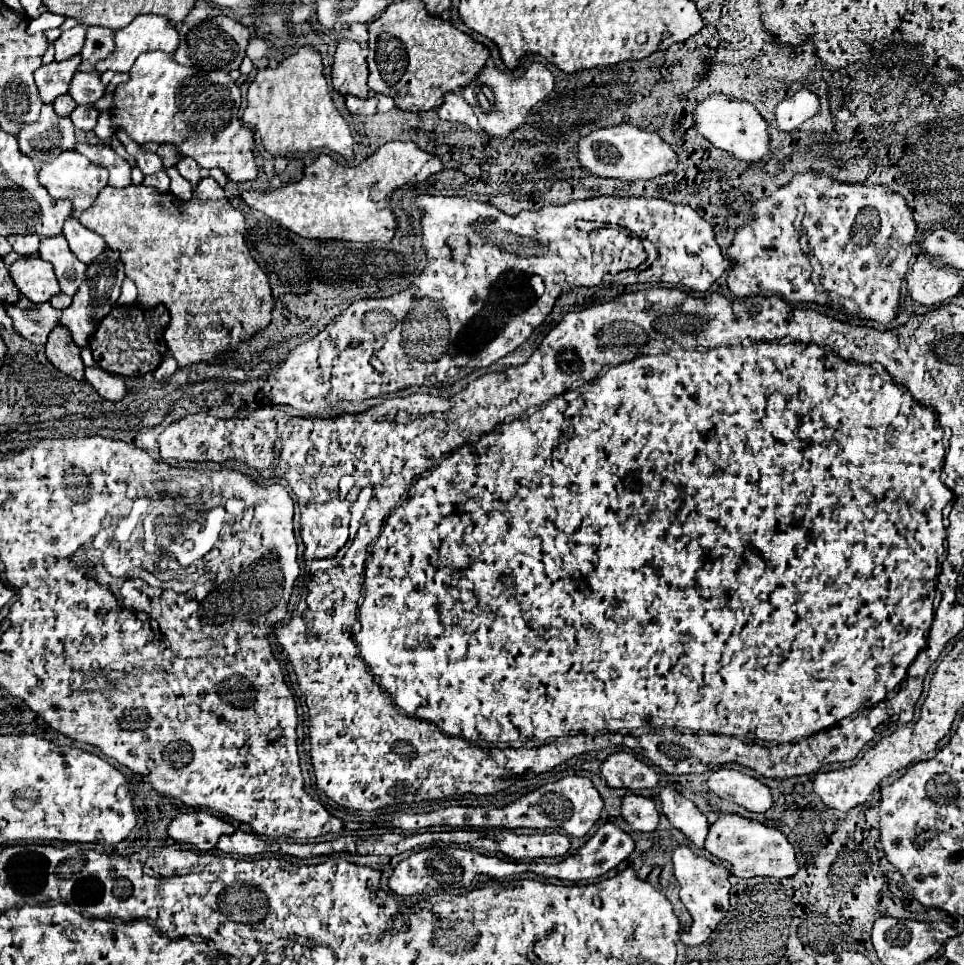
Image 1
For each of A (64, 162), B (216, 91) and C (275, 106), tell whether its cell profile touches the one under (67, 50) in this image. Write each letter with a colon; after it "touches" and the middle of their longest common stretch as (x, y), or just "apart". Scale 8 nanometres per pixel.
A: apart
B: apart
C: apart

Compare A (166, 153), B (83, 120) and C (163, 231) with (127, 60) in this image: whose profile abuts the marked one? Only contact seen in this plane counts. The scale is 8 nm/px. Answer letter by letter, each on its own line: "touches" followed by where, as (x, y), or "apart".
A: apart
B: apart
C: apart

